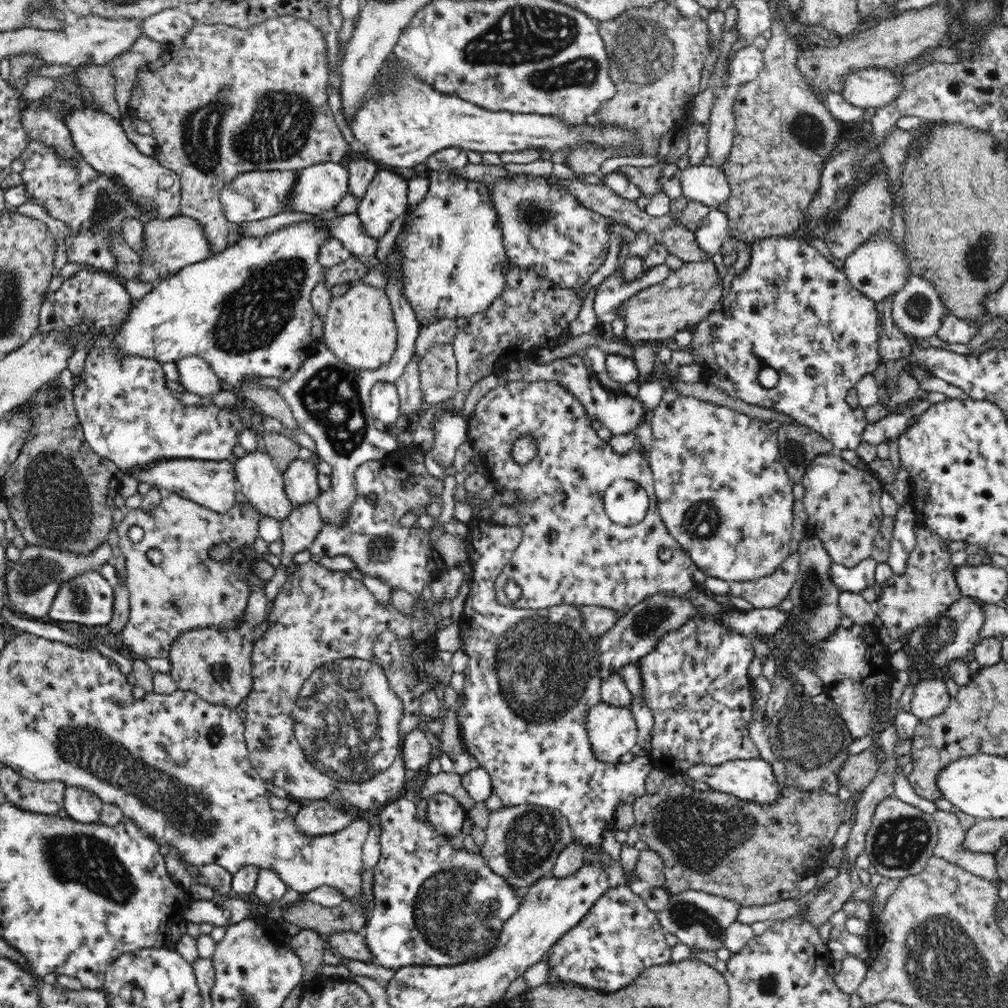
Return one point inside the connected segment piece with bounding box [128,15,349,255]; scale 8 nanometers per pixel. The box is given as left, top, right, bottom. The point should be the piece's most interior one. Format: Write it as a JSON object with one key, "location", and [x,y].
{"location":[224,101]}

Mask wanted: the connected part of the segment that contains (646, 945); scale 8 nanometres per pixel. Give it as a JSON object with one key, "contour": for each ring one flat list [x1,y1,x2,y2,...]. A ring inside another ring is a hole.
{"contour":[[628,885,610,887,592,908,582,917,582,920,564,932,556,944,551,948,549,955,549,978,547,982,570,982,586,989,599,992,616,992,626,988,635,978,647,968,668,964,670,959,670,946,666,943,663,930,656,913,650,910,646,903,635,894]]}

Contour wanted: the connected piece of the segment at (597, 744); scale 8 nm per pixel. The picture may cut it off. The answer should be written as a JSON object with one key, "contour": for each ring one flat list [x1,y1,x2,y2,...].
{"contour":[[600,701,587,714,587,732,595,758,602,763,619,764,621,756,634,749,638,726,631,707]]}

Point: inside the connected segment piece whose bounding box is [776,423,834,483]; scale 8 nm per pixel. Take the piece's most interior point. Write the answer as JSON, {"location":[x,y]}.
{"location":[798,444]}

